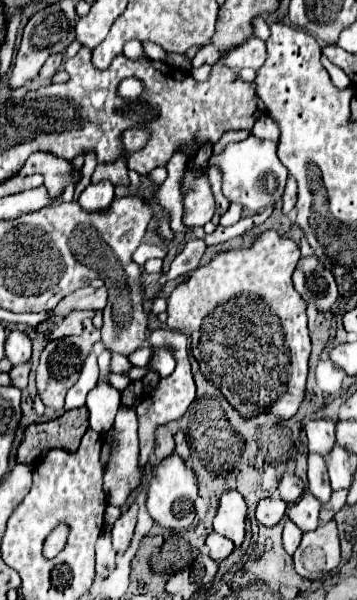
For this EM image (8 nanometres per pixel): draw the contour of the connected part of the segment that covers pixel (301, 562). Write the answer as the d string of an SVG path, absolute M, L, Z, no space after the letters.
M335 521L321 523L315 531L303 533L301 545L293 553L295 571L305 579L319 579L339 565L339 533Z

